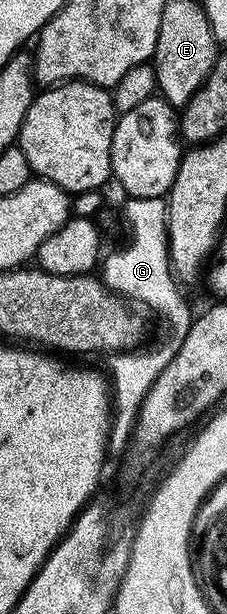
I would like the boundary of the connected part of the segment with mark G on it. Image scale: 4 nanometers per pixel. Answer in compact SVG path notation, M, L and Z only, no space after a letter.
M128 197L125 202L124 221L128 224L128 242L121 249L114 250L109 257L107 254L103 258L102 280L112 292L141 306L149 305L170 324L183 326L189 317L184 310L181 286L172 271L172 260L168 254L167 200L164 197Z

